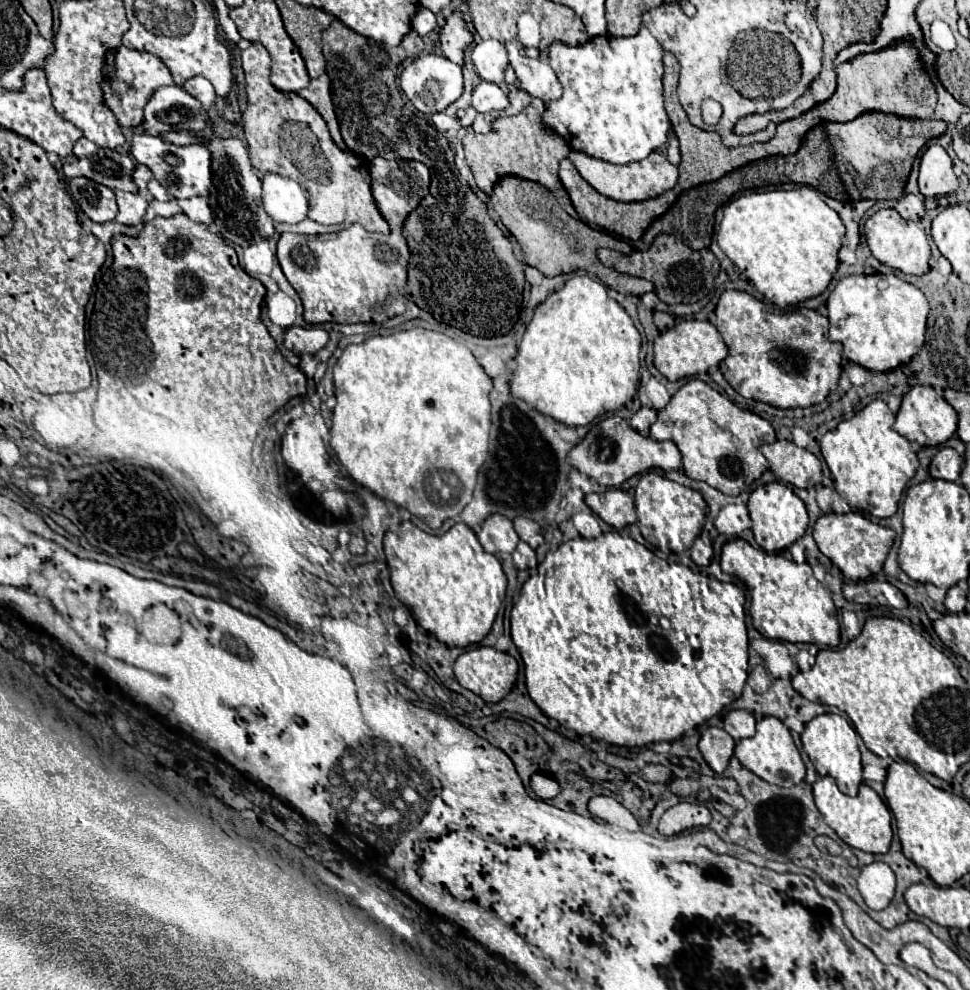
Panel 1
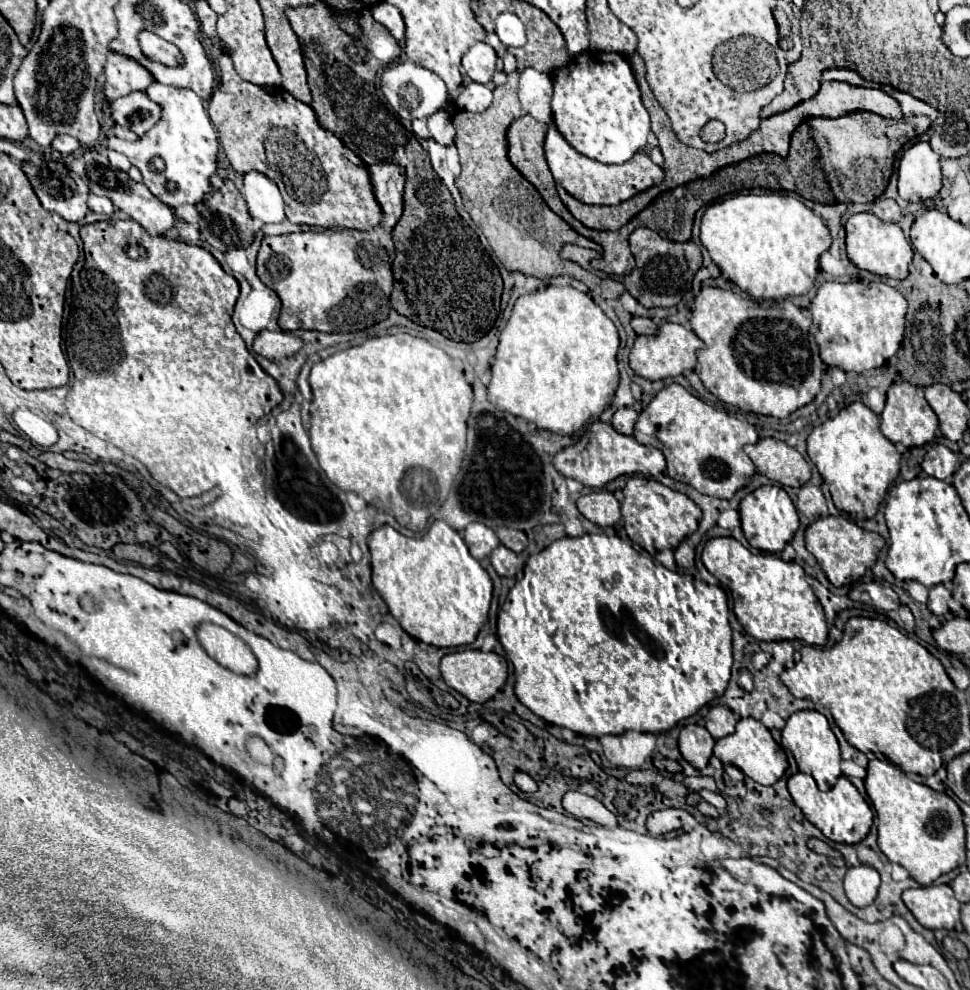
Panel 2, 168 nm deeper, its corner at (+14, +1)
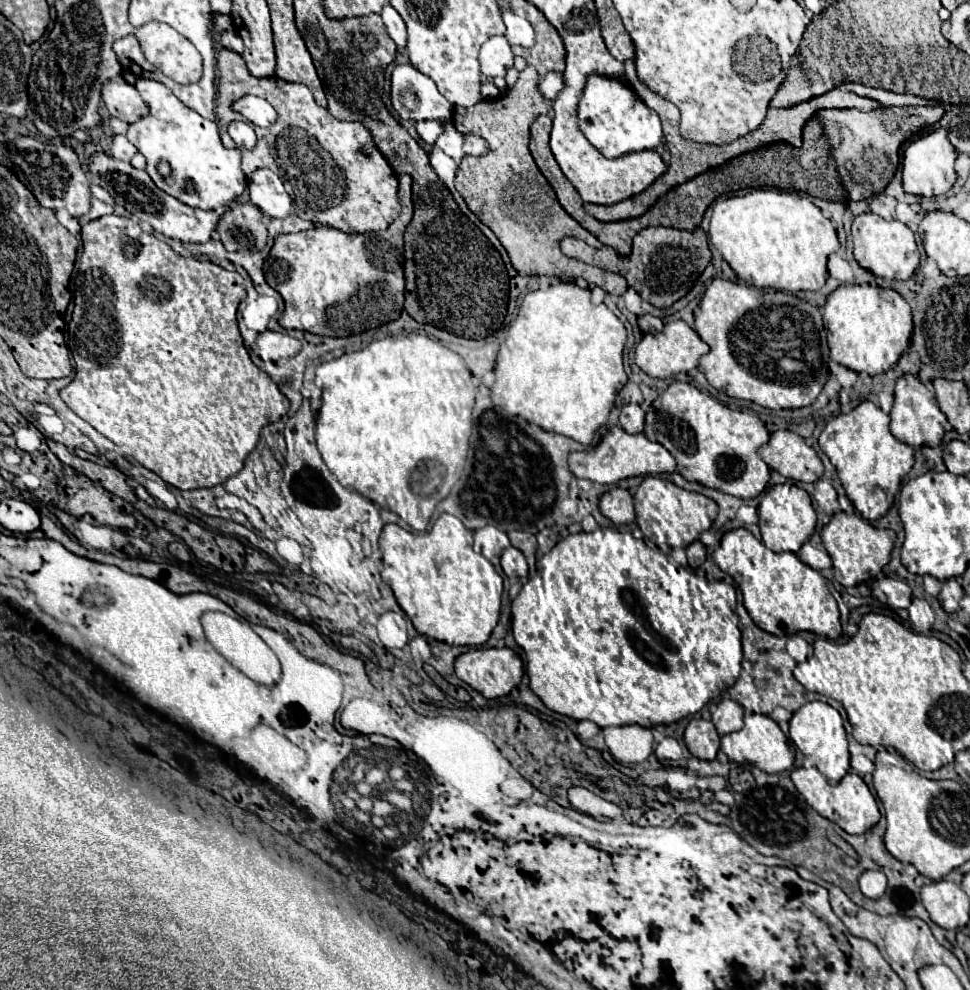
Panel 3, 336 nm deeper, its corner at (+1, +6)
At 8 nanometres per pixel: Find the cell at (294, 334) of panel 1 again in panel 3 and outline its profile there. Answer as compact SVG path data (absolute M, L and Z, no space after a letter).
M265 331L265 333L259 333L253 351L263 361L277 361L283 357L295 357L301 351L301 341L297 341L287 333Z

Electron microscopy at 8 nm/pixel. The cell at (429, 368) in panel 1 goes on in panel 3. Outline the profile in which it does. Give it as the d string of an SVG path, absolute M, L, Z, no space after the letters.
M409 333L373 341L361 351L345 353L339 359L317 367L315 383L323 385L323 411L317 417L317 447L325 465L341 485L355 489L363 497L397 513L415 531L425 531L433 507L421 507L421 497L411 489L411 473L419 461L435 459L445 465L447 475L457 479L467 461L471 437L471 411L477 387L461 355L439 341Z

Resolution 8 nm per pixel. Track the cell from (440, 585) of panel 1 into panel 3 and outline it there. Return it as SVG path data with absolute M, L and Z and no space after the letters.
M443 513L431 531L411 533L399 525L385 525L379 537L383 553L383 581L393 589L397 603L413 621L417 633L449 645L483 645L499 621L503 579L495 567L473 549L473 531L457 517Z

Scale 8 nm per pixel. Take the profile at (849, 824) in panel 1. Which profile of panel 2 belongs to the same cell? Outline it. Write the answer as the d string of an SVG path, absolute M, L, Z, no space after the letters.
M794 774L788 778L788 792L794 800L794 804L804 812L804 816L830 840L834 842L846 842L846 844L856 844L860 840L866 838L870 826L872 826L872 810L870 806L866 804L866 800L860 796L860 792L856 790L856 786L846 778L846 776L840 776L838 782L828 790L828 792L822 792L814 778L808 776L808 774Z

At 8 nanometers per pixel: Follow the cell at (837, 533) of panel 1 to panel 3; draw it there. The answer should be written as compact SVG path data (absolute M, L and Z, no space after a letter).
M839 511L831 517L831 521L821 531L823 545L833 561L835 579L843 587L853 587L863 581L869 581L881 573L881 569L889 563L891 549L895 545L895 531L891 529L877 529L869 525L861 515L857 513L845 513Z

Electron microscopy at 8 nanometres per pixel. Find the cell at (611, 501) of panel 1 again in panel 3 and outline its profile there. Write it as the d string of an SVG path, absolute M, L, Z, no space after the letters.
M613 487L611 491L607 491L601 501L599 501L599 509L601 513L611 519L615 525L621 523L631 523L635 519L635 511L633 511L633 497L627 489L621 487Z

